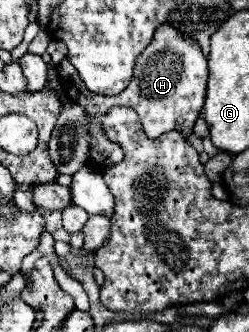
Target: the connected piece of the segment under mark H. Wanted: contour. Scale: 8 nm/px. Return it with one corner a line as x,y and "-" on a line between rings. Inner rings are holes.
169,22
161,24
151,40
151,44
145,48
145,52
137,58
135,74
131,84
125,88
123,94
117,96
97,96
89,92
79,76
79,72
69,64
69,60
63,60
59,64
59,80
63,84
63,90
67,96
79,104
85,106
87,114
91,116
91,152
88,165
97,169
113,166
123,158
123,150
119,144
113,144
103,128
101,128
101,116
113,108
113,106
127,106
133,108
139,114
139,120
143,124
143,130
149,138
157,138
169,130
179,130
183,136
189,136
193,132
193,124
199,116
199,110
205,102
205,88
207,88
207,58
203,56
199,44
195,38
185,36
181,30
173,28

